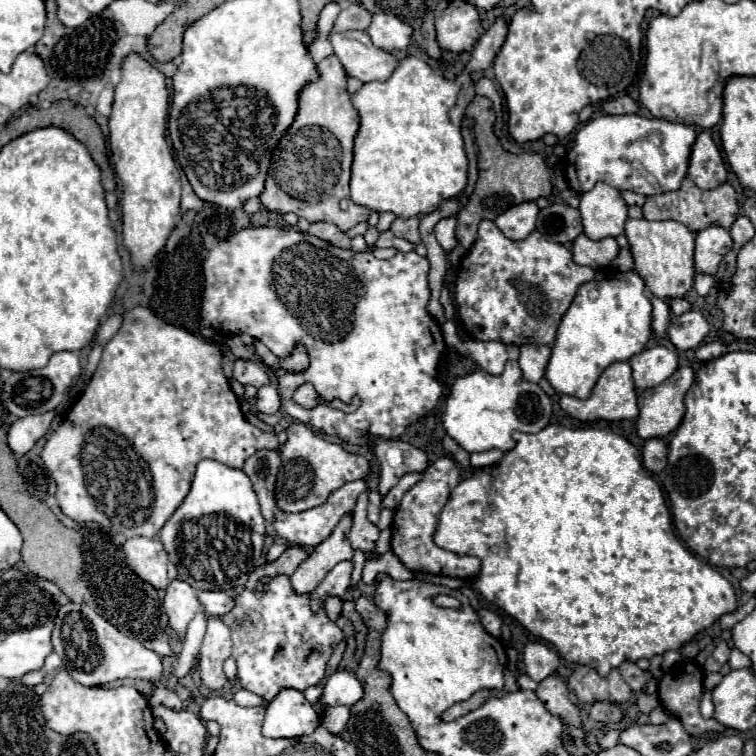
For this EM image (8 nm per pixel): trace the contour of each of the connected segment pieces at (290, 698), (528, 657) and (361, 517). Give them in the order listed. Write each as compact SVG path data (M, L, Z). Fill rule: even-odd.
M285 688L267 704L263 736L265 738L299 738L311 734L321 724L317 710L299 690Z
M531 642L523 650L523 668L529 678L541 682L559 666L559 654L541 642Z
M367 492L359 496L355 514L353 514L353 528L349 532L351 546L363 552L369 552L375 548L375 542L379 538L379 528L367 520Z

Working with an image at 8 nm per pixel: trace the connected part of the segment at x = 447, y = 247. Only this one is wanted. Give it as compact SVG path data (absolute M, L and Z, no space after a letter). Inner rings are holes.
M455 216L443 218L443 220L439 220L435 224L435 238L437 238L437 242L441 244L441 248L445 252L451 252L457 246L457 240L455 240Z

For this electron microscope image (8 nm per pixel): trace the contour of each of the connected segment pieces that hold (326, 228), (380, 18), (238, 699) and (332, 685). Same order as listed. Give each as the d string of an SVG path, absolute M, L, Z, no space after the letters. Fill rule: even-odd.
M327 222L311 224L309 234L317 236L317 238L321 238L325 242L331 242L337 248L351 248L351 238L345 232L341 232L339 228L335 228L335 224L327 224Z
M373 14L367 34L377 48L387 52L407 50L407 46L413 42L411 28L391 14Z
M237 690L233 694L233 702L239 704L239 706L261 706L263 704L263 700L259 696L255 696L255 694L247 692L247 690Z
M337 670L335 674L331 674L323 686L323 694L319 698L319 704L323 708L331 708L331 706L353 706L357 700L361 700L363 696L363 688L357 680L357 676L353 672L345 672L345 670Z

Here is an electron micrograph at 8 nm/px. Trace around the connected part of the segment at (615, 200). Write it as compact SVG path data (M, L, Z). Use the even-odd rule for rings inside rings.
M605 182L595 184L593 190L581 194L579 212L587 238L601 240L607 236L623 234L623 226L627 220L627 204L617 188Z

